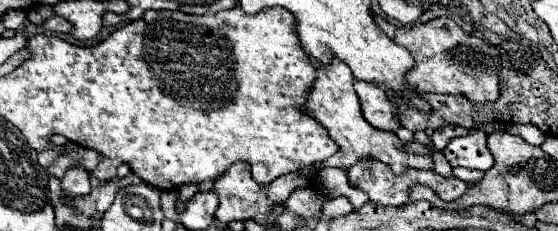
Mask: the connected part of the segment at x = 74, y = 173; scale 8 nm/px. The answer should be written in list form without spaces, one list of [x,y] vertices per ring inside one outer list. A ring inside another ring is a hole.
[[[70,166],[62,178],[62,188],[70,196],[84,196],[90,192],[90,174],[82,166]]]

